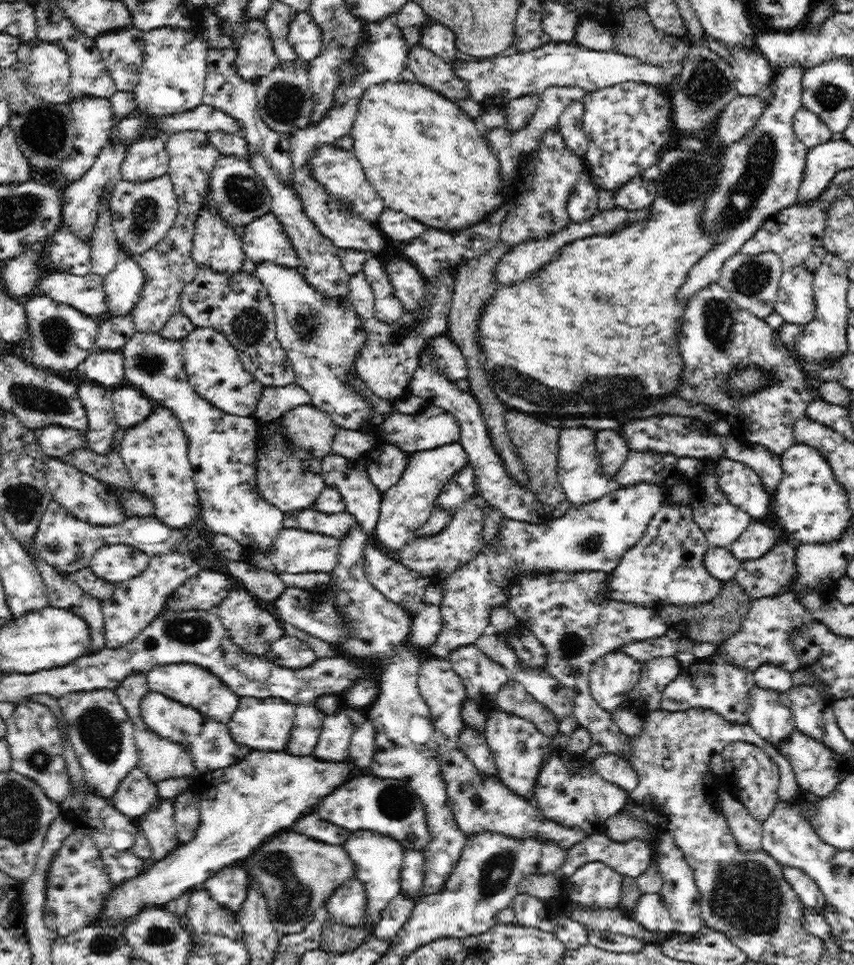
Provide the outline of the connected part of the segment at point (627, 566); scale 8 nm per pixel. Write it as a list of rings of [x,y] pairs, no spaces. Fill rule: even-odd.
[[[667,504],[662,505],[654,518],[648,523],[644,536],[629,548],[619,560],[616,568],[608,573],[609,584],[604,595],[620,603],[632,603],[638,607],[659,609],[664,605],[676,607],[698,607],[710,602],[720,591],[724,582],[716,579],[703,565],[704,555],[710,547],[707,538],[696,524],[691,505]]]

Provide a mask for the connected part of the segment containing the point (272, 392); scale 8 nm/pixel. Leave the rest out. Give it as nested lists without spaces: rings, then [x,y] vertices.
[[[295,383],[284,387],[265,386],[261,392],[254,418],[259,423],[268,423],[275,421],[295,406],[310,404],[311,398],[308,391]]]

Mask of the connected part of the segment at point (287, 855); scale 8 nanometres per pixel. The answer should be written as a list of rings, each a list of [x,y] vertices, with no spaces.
[[[294,832],[281,834],[256,849],[245,868],[260,885],[275,930],[280,935],[291,935],[302,932],[306,924],[314,921],[314,912],[324,907],[328,896],[349,877],[355,876],[355,872],[353,861],[343,846],[322,844]]]

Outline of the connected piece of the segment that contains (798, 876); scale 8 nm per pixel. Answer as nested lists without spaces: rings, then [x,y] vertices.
[[[790,866],[783,867],[783,875],[786,876],[788,884],[795,889],[805,908],[816,914],[824,914],[823,906],[827,903],[826,897],[816,882],[800,869]]]

